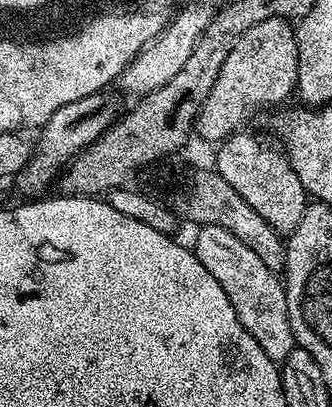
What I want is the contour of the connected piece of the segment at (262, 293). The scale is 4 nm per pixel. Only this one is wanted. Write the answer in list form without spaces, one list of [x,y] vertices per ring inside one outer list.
[[[204,226],[197,231],[192,249],[200,264],[216,276],[216,284],[224,288],[240,324],[264,348],[264,356],[273,362],[282,363],[296,348],[292,324],[288,320],[286,307],[286,287],[280,281],[279,275],[252,252],[252,248],[240,244],[232,232],[224,232],[219,226]]]

